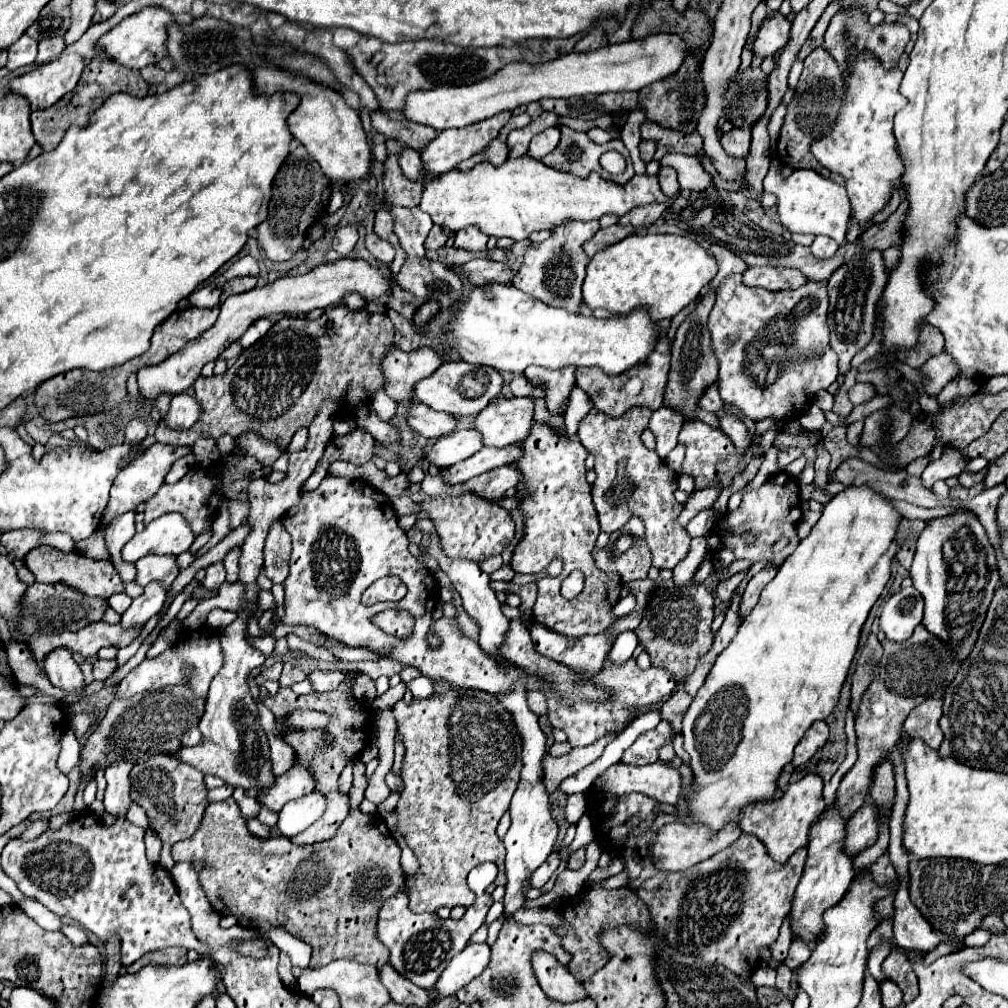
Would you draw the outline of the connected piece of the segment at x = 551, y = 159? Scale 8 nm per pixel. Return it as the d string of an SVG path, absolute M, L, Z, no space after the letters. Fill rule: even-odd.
M562 127L562 139L560 139L558 147L552 153L548 153L546 157L542 157L540 161L552 169L572 173L580 179L586 179L594 171L602 179L614 181L618 185L628 183L635 175L632 161L630 161L630 153L620 139L608 141L604 145L596 145L594 141L590 141L588 133L580 133L580 131L574 131L570 127ZM610 149L620 151L626 159L626 171L620 175L609 175L598 163L600 155L610 151Z

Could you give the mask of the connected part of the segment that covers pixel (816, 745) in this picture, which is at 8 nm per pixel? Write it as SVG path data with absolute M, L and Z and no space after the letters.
M814 721L812 727L800 739L800 743L794 751L794 761L792 763L794 765L806 763L816 751L820 751L824 747L826 741L828 741L828 725L824 721Z

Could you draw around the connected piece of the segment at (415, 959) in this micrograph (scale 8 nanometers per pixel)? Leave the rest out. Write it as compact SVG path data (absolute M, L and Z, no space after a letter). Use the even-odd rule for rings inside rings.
M484 862L476 866L467 876L468 887L475 893L474 905L468 907L466 915L462 919L440 919L434 913L412 913L408 909L408 895L406 891L400 891L396 897L392 897L390 901L386 901L380 909L380 917L378 917L378 937L380 941L390 949L390 965L408 981L412 981L418 987L424 989L432 989L432 985L438 981L440 973L446 969L446 965L450 963L450 959L460 953L472 933L484 923L486 913L490 909L490 905L494 903L492 897L485 892L487 886L492 884L498 874L497 866L492 862ZM428 931L428 939L426 933ZM414 937L414 941L410 941Z

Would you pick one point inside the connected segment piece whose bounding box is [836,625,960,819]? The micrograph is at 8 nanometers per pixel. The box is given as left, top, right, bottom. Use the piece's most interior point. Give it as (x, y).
(912, 671)

